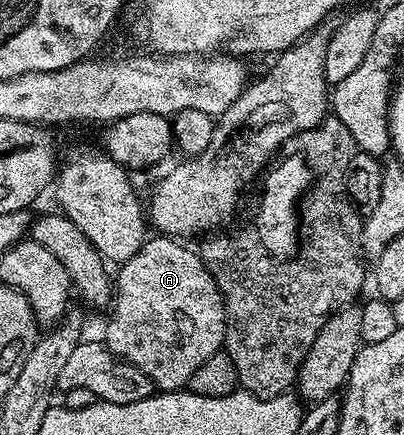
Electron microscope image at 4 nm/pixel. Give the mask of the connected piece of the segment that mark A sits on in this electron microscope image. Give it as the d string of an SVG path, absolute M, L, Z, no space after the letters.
M165 235L151 236L140 247L140 251L136 255L132 255L132 259L121 262L117 266L118 277L113 282L113 300L108 306L110 318L106 321L106 337L104 336L104 344L107 349L116 357L121 357L122 360L134 365L140 371L144 371L144 375L148 375L148 379L159 390L162 391L182 391L189 386L190 376L196 372L196 367L200 367L200 363L204 363L212 355L216 355L224 345L226 340L226 308L222 302L220 291L216 287L216 283L212 279L212 275L206 269L206 264L202 262L201 257L193 248L185 249L181 240Z

